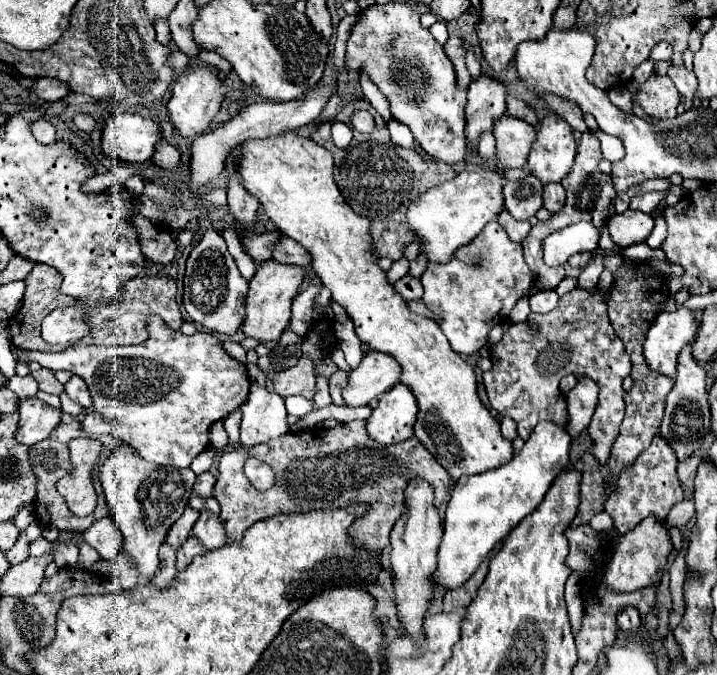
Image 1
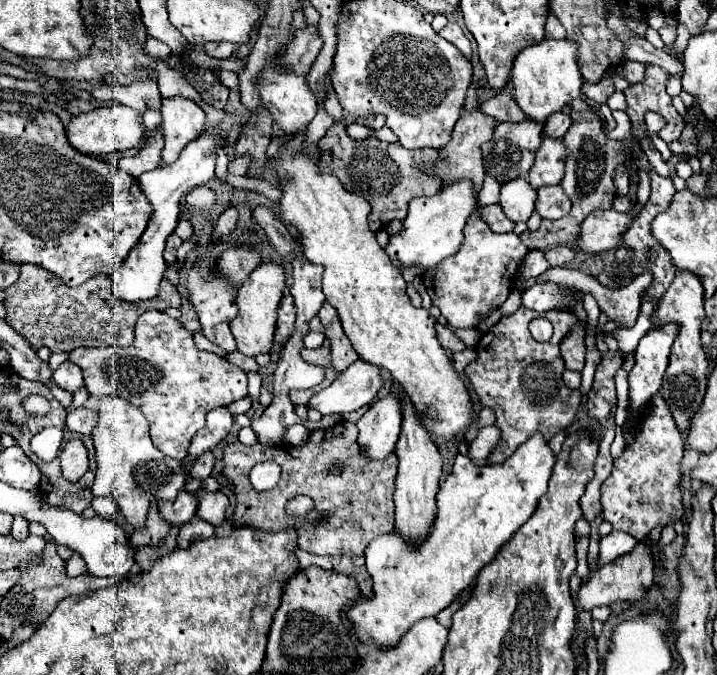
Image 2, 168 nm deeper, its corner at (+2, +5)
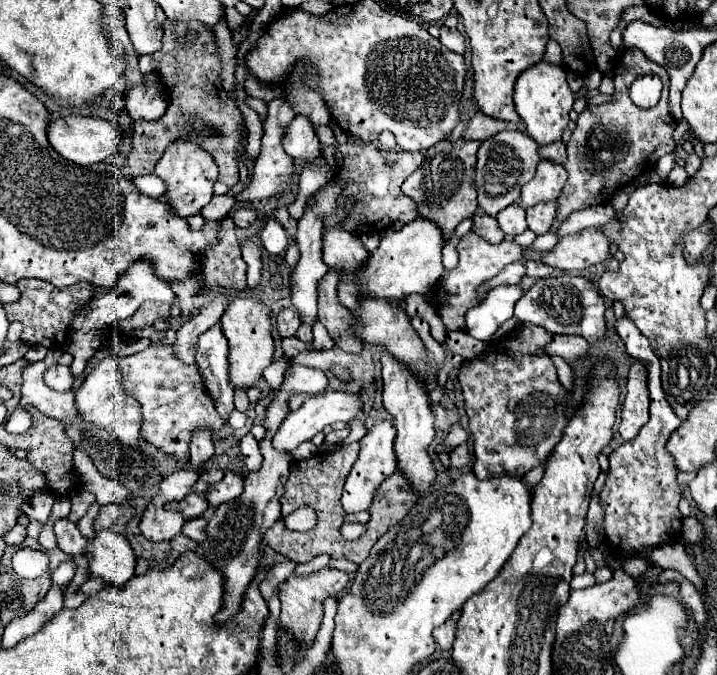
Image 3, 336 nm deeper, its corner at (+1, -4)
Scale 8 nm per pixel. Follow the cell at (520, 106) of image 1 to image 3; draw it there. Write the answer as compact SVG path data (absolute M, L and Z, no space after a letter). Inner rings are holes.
M476 112L470 118L470 122L468 122L468 128L464 132L464 138L466 140L480 140L480 142L484 142L486 138L490 138L490 136L494 136L494 134L506 130L506 128L508 128L506 122L496 120L492 116L486 116L482 112Z

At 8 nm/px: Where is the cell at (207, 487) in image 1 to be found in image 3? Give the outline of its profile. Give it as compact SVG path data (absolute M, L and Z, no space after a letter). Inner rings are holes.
M198 430L190 442L190 462L192 466L204 466L212 454L214 454L214 446L212 446L212 438L210 438L212 432L208 430Z

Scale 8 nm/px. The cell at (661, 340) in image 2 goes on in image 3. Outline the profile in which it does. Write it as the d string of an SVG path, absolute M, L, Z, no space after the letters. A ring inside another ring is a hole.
M634 360L628 374L628 392L626 392L626 404L622 406L622 422L618 432L624 440L632 440L640 428L648 422L648 388L646 388L648 372L646 366L640 360Z

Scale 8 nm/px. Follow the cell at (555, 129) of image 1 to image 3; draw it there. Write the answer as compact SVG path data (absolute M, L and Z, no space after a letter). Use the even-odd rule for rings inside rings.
M540 160L536 176L522 188L522 196L520 196L520 204L524 208L536 206L538 202L548 202L548 200L556 200L566 184L566 170L562 164L556 164L552 160Z

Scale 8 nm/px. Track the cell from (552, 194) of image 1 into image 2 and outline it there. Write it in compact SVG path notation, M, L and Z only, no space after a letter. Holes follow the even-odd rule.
M561 185L539 187L535 199L535 211L541 219L561 219L571 211L571 201L561 189Z

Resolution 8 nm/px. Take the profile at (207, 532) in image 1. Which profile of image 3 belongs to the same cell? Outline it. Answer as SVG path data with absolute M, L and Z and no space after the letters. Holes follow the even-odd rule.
M226 470L224 480L210 486L206 498L208 498L210 508L218 508L220 504L238 498L238 494L242 494L242 490L244 490L244 478L240 474L236 474L234 470Z

